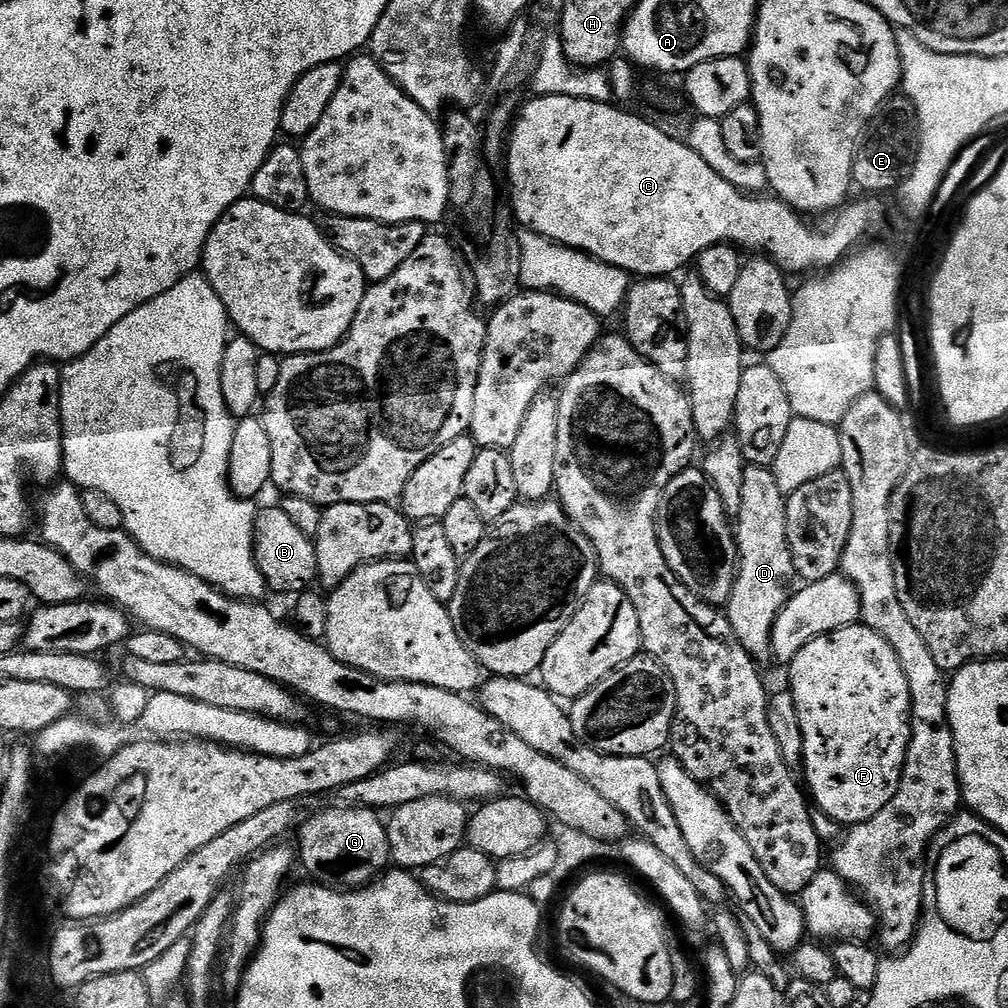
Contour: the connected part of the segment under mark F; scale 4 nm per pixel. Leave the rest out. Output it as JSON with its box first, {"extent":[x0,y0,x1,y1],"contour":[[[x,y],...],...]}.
{"extent":[790,622,912,826],"contour":[[[857,622],[802,646],[792,659],[790,671],[790,691],[798,706],[798,722],[802,722],[804,739],[803,783],[811,803],[841,826],[861,824],[874,818],[898,790],[912,737],[910,682],[906,682],[898,654],[882,634]]]}

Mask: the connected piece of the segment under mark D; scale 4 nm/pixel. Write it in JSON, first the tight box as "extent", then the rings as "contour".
{"extent":[726,464,797,662],"contour":[[[754,464],[745,467],[742,474],[742,506],[734,520],[734,535],[736,538],[736,551],[738,553],[738,567],[734,590],[730,594],[726,605],[726,615],[738,642],[748,651],[753,660],[763,662],[771,661],[772,631],[778,614],[786,606],[792,596],[794,583],[797,579],[796,567],[792,561],[792,551],[788,545],[788,502],[786,494],[778,490],[778,478],[774,478],[771,467]]]}

